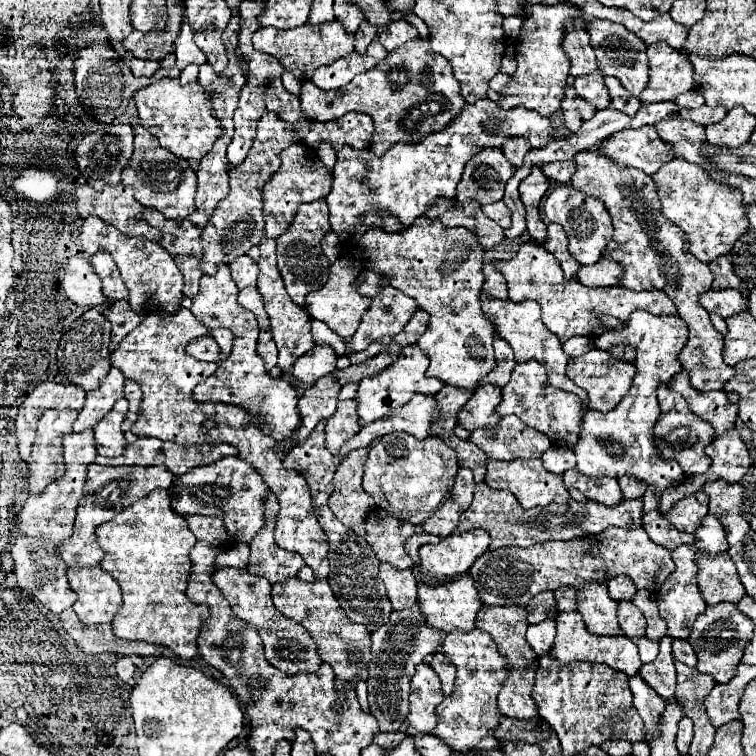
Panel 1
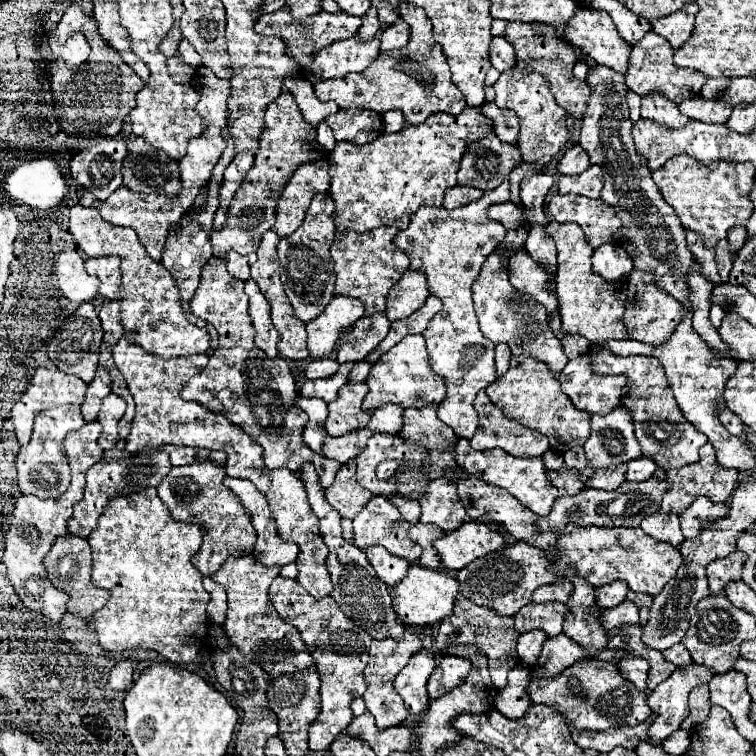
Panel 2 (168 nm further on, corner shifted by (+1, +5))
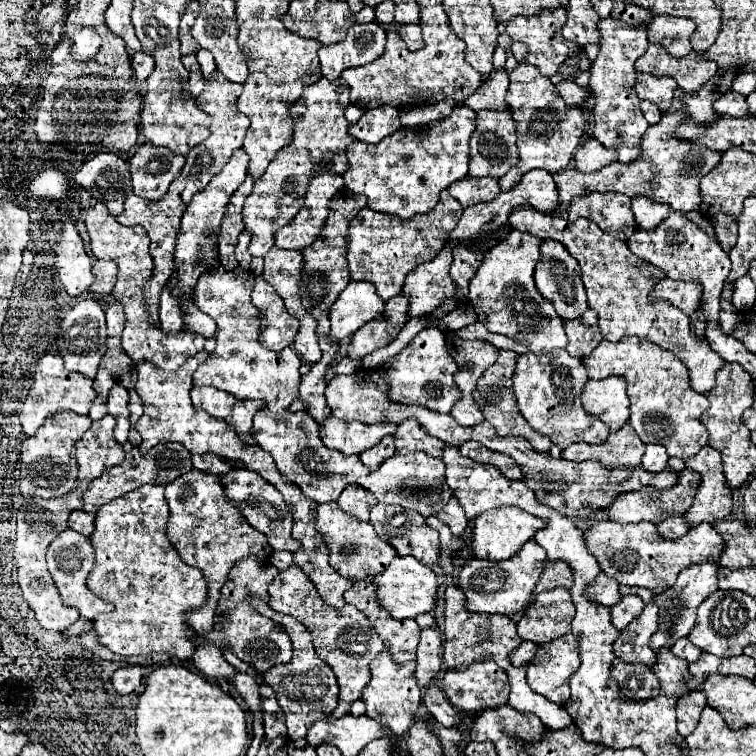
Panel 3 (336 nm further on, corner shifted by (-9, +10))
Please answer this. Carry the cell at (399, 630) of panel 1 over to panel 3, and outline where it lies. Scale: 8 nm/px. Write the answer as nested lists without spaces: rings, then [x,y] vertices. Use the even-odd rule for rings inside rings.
[[[386,648],[370,664],[372,680],[362,692],[362,702],[366,704],[366,716],[378,720],[378,724],[386,734],[404,736],[414,722],[414,714],[422,702],[422,688],[418,688],[418,682],[414,680],[414,668],[416,662],[408,662],[404,666],[394,664]]]

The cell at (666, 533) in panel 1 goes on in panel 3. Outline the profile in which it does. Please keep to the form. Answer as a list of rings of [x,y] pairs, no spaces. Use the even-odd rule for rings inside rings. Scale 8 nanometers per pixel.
[[[670,516],[664,522],[658,524],[658,534],[664,536],[666,540],[676,540],[688,532],[688,524],[684,516]]]

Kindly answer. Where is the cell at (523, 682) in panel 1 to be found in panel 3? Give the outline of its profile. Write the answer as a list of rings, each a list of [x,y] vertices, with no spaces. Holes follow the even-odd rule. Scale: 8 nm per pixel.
[[[456,586],[446,588],[446,624],[444,624],[444,666],[446,670],[464,668],[472,662],[494,660],[498,666],[510,666],[510,652],[522,644],[522,638],[516,634],[516,624],[508,616],[500,614],[474,614],[464,610],[464,594]]]

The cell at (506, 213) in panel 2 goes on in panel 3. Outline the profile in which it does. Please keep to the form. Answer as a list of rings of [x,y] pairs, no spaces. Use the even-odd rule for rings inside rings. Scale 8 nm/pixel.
[[[514,208],[514,212],[510,212],[508,224],[514,230],[538,236],[540,240],[562,242],[568,248],[568,252],[578,260],[582,270],[582,282],[588,294],[588,304],[600,316],[598,324],[604,340],[618,342],[622,336],[638,336],[650,340],[652,344],[658,344],[662,350],[670,350],[674,356],[678,356],[678,360],[682,360],[682,364],[688,368],[690,388],[694,388],[700,394],[706,394],[714,388],[716,372],[726,362],[720,356],[716,356],[706,342],[692,334],[690,318],[682,310],[666,302],[648,300],[654,284],[664,280],[666,272],[656,268],[654,264],[646,264],[646,260],[640,260],[638,256],[634,256],[634,252],[630,252],[626,242],[610,236],[608,232],[602,232],[594,222],[588,222],[584,218],[570,222],[562,216]]]

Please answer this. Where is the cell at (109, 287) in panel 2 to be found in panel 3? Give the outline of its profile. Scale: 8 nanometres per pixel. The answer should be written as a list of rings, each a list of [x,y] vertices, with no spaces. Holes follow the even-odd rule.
[[[98,260],[92,268],[96,280],[94,284],[90,286],[90,292],[96,292],[96,294],[110,294],[114,284],[116,284],[116,272],[118,272],[118,266],[114,260]]]

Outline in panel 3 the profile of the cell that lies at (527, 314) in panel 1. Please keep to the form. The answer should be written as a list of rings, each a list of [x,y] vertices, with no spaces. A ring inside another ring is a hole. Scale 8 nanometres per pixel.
[[[512,230],[506,240],[486,252],[468,286],[468,304],[476,312],[478,322],[482,322],[490,332],[504,334],[524,344],[532,354],[546,354],[552,348],[564,348],[568,344],[564,320],[534,286],[534,266],[540,260],[540,244],[542,240],[528,232]]]

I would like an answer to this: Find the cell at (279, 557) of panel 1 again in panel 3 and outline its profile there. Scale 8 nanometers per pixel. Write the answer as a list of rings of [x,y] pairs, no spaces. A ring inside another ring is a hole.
[[[232,468],[228,474],[222,474],[220,480],[222,480],[222,486],[224,486],[226,498],[238,506],[238,510],[242,512],[242,516],[246,518],[246,522],[252,528],[266,534],[266,538],[268,538],[268,542],[274,550],[296,552],[300,548],[300,542],[294,540],[292,534],[290,534],[290,530],[292,530],[292,512],[286,506],[286,502],[282,500],[282,494],[270,482],[266,482],[258,472],[240,470],[240,468]]]

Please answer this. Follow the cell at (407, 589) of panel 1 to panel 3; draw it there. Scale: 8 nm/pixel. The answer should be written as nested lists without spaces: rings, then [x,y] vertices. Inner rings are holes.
[[[324,502],[316,506],[316,522],[314,528],[322,534],[326,546],[328,546],[328,560],[334,570],[338,570],[340,576],[348,578],[350,582],[376,576],[382,572],[398,554],[390,544],[380,540],[372,528],[370,522],[360,522],[358,518],[342,512],[336,502]]]

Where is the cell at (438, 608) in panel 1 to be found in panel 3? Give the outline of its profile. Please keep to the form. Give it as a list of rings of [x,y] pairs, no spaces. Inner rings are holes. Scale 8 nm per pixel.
[[[410,556],[394,558],[384,572],[380,572],[378,576],[372,578],[372,582],[376,586],[378,604],[382,608],[386,608],[392,618],[398,618],[398,620],[416,618],[416,614],[430,612],[436,602],[436,590],[438,590],[436,574],[432,572],[430,566],[420,564],[418,560],[414,560]]]

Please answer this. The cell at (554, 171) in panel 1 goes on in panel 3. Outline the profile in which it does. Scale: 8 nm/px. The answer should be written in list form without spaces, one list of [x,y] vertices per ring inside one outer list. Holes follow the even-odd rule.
[[[586,140],[576,156],[574,156],[574,164],[580,172],[596,172],[598,168],[604,168],[606,164],[616,162],[618,156],[614,156],[614,152],[610,152],[608,148],[604,148],[602,144],[598,144],[598,140]]]

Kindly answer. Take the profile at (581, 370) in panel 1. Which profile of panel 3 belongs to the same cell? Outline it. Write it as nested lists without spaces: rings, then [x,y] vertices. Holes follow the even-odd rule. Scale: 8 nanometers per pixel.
[[[610,376],[604,380],[588,380],[582,392],[584,410],[598,416],[610,430],[618,430],[628,422],[630,408],[626,398],[626,380]]]

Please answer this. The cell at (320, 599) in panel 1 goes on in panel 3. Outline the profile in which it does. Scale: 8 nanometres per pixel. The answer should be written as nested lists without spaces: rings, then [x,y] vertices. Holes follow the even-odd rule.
[[[290,566],[288,570],[280,572],[268,586],[268,596],[270,596],[268,604],[272,610],[294,616],[310,632],[316,654],[332,668],[340,684],[338,708],[332,712],[330,718],[346,716],[350,704],[362,696],[364,686],[370,682],[370,662],[384,650],[384,644],[378,638],[376,630],[372,628],[370,620],[356,606],[346,604],[344,608],[330,608],[328,604],[324,604],[314,584],[302,574],[298,566]]]

